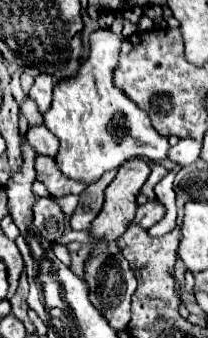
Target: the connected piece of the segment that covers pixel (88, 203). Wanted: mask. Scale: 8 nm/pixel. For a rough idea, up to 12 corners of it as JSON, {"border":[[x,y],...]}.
{"border":[[107,171],[79,197],[71,229],[85,231],[105,203],[105,189],[115,179]]}

